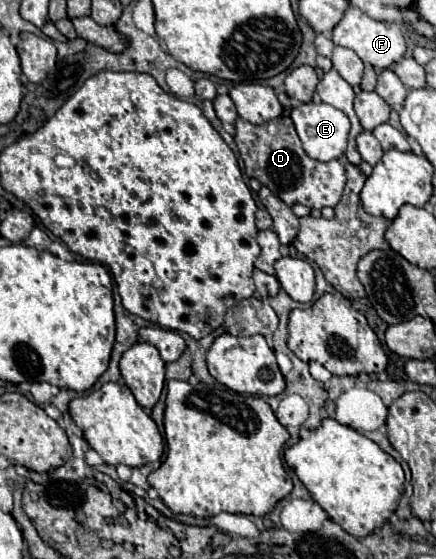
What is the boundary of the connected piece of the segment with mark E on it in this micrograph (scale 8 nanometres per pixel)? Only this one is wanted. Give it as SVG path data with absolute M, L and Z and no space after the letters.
M302 103L292 109L290 117L294 121L294 127L296 127L296 133L302 141L304 151L312 159L328 163L328 161L344 155L348 133L350 133L350 121L340 109L334 109L332 105L326 105L326 103Z

